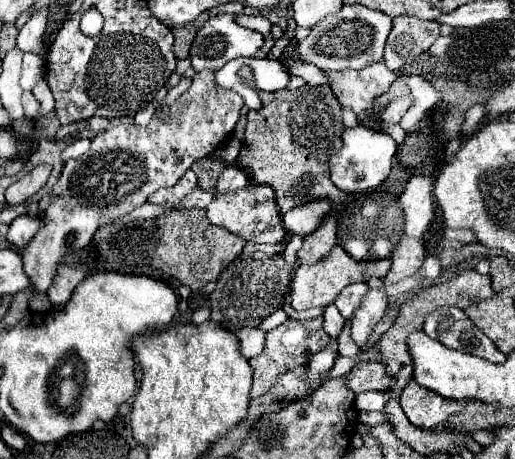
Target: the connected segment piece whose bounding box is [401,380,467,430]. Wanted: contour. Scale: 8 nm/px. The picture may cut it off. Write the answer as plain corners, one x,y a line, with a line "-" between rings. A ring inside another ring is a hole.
411,380
401,392
401,408
413,426
433,430
465,408
467,400
449,400

